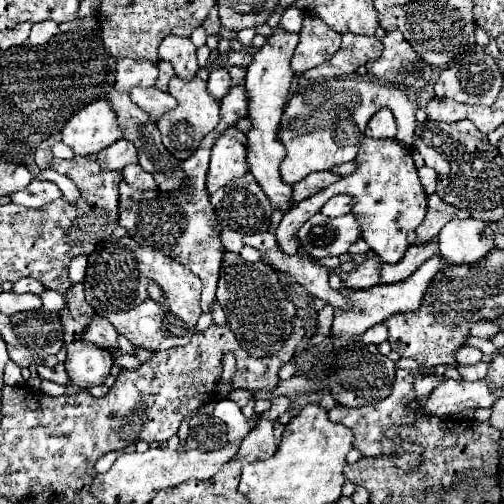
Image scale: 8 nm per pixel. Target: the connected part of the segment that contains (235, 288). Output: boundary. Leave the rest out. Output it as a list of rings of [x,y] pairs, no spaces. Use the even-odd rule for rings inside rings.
[[[225,252],[223,268],[219,272],[217,302],[227,314],[227,324],[235,334],[235,338],[239,340],[241,348],[245,348],[251,356],[259,358],[277,354],[283,348],[285,340],[293,334],[295,306],[289,300],[287,292],[283,290],[277,272],[263,260],[253,264],[245,262],[239,254]]]

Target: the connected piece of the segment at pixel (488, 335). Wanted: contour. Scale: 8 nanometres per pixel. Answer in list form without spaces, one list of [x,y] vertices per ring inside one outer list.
[[[481,322],[481,324],[475,324],[471,328],[471,336],[477,336],[477,338],[483,338],[483,340],[491,340],[495,334],[499,334],[501,328],[495,324],[495,322]]]

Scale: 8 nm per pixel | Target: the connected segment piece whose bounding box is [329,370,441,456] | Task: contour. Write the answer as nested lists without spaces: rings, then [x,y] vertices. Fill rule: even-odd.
[[[397,370],[397,378],[395,378],[395,384],[393,384],[393,390],[391,390],[391,394],[385,400],[381,400],[377,404],[369,404],[365,408],[337,406],[337,408],[329,410],[329,420],[351,428],[353,446],[363,456],[377,456],[383,450],[383,444],[381,444],[383,432],[387,428],[395,426],[395,424],[413,424],[417,418],[413,418],[413,410],[409,408],[409,404],[415,402],[415,400],[425,404],[425,400],[429,398],[431,390],[437,388],[439,384],[441,384],[441,376],[421,376],[419,372],[413,372],[413,370]]]

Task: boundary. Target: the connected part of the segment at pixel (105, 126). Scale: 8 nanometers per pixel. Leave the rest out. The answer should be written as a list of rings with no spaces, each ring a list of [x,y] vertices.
[[[97,100],[97,102],[89,104],[89,106],[85,106],[79,114],[75,114],[65,124],[65,128],[63,128],[61,134],[63,134],[63,142],[67,146],[71,146],[77,156],[99,154],[103,148],[107,148],[113,142],[117,142],[117,140],[123,138],[123,130],[121,130],[121,126],[117,122],[117,116],[115,116],[115,112],[113,112],[113,108],[111,108],[111,104],[107,100]]]

